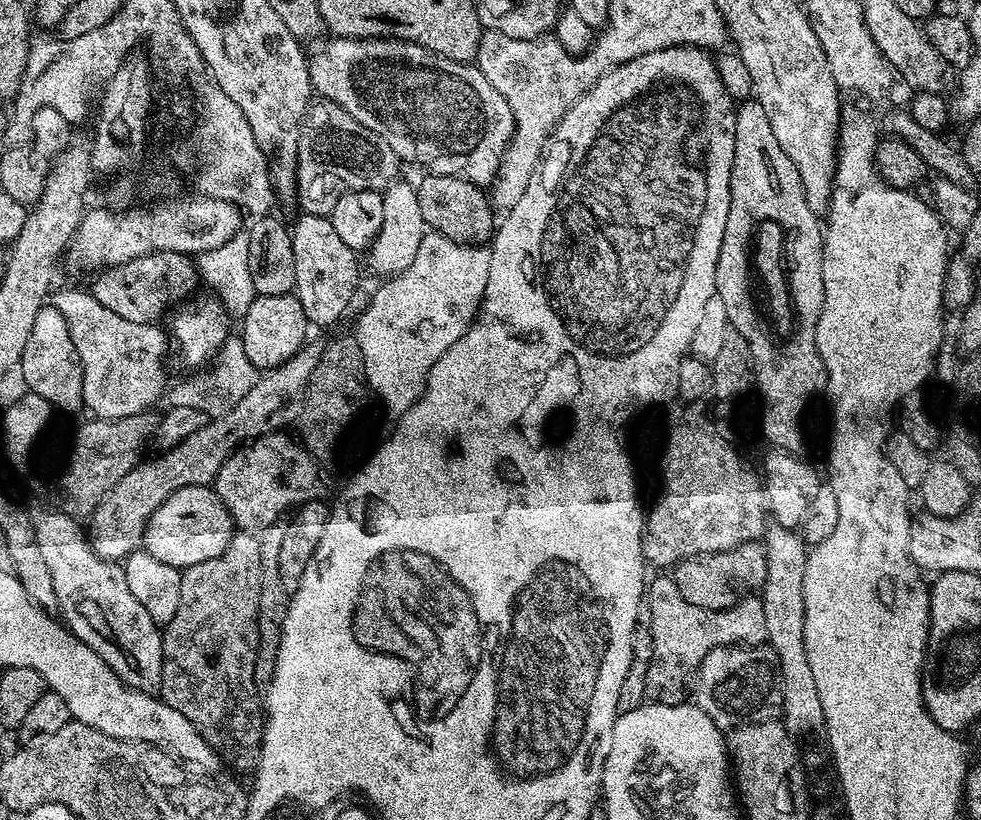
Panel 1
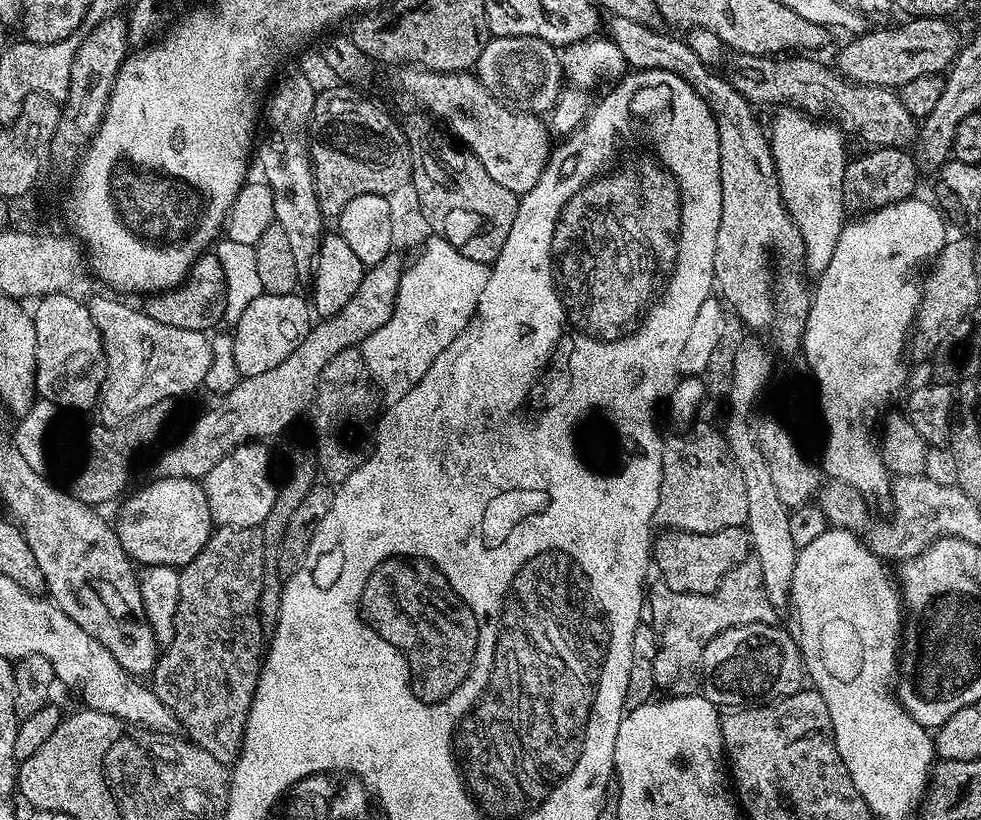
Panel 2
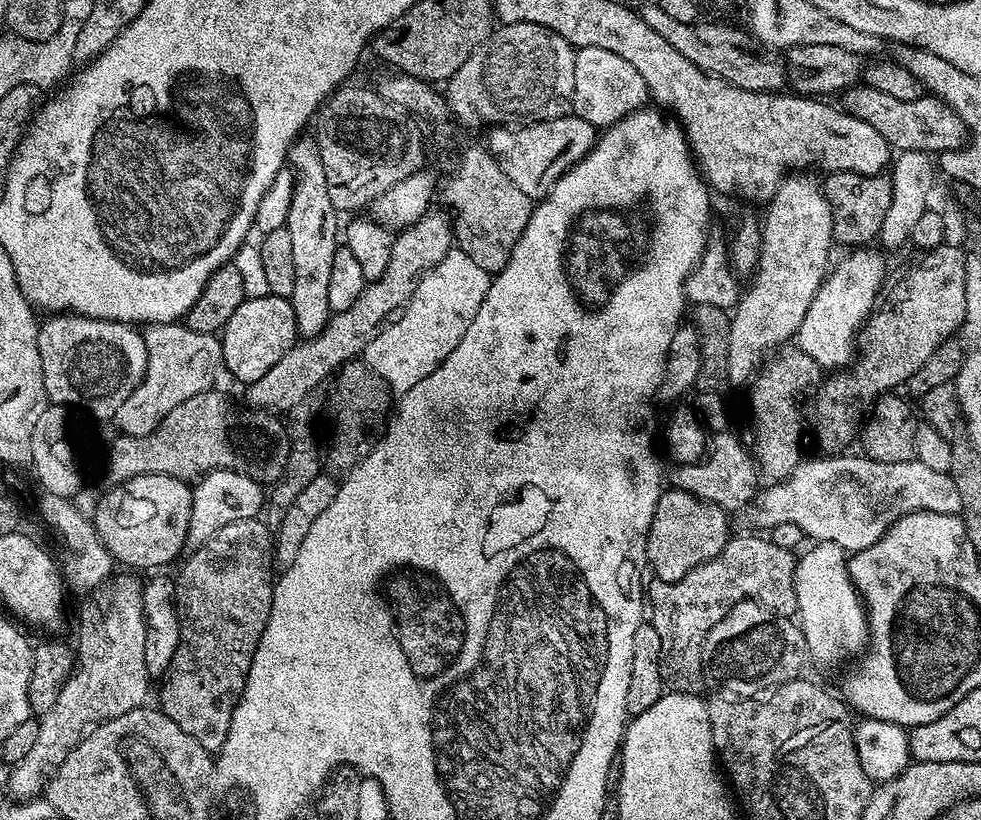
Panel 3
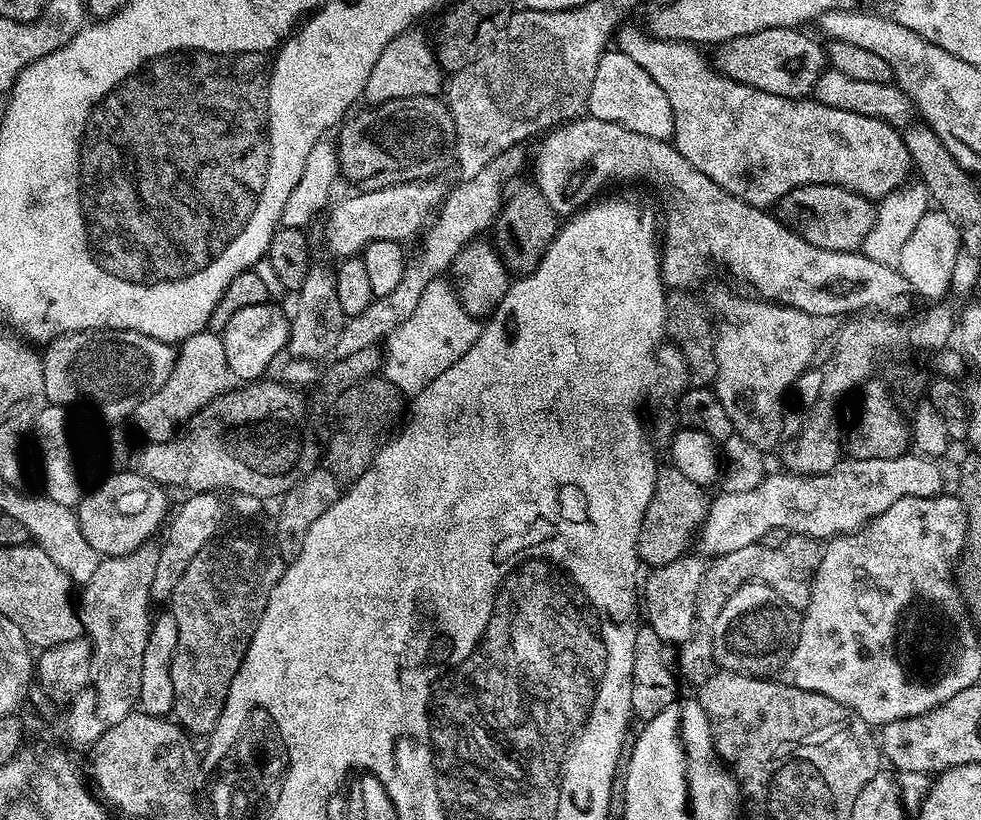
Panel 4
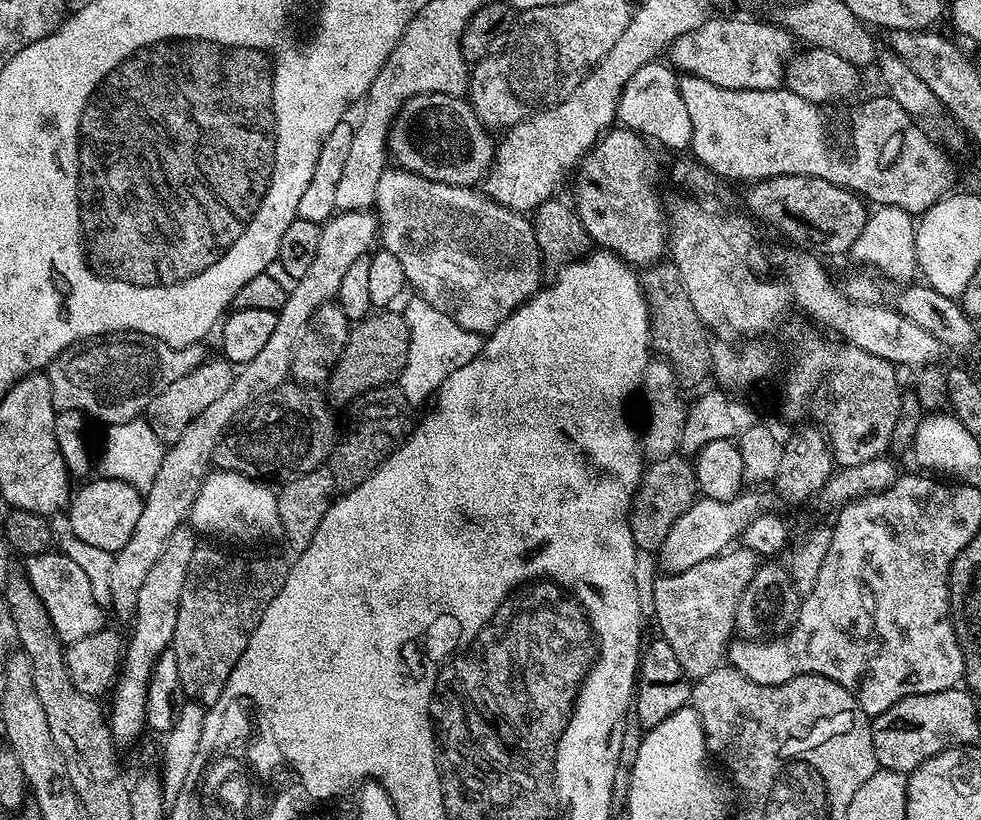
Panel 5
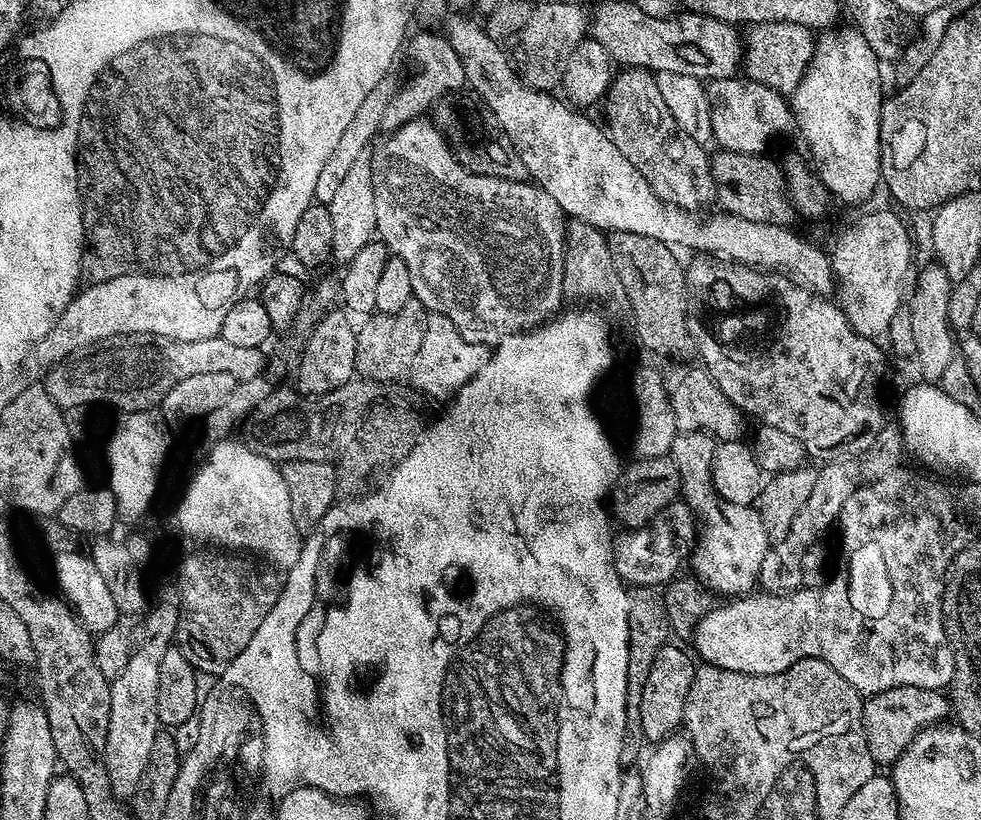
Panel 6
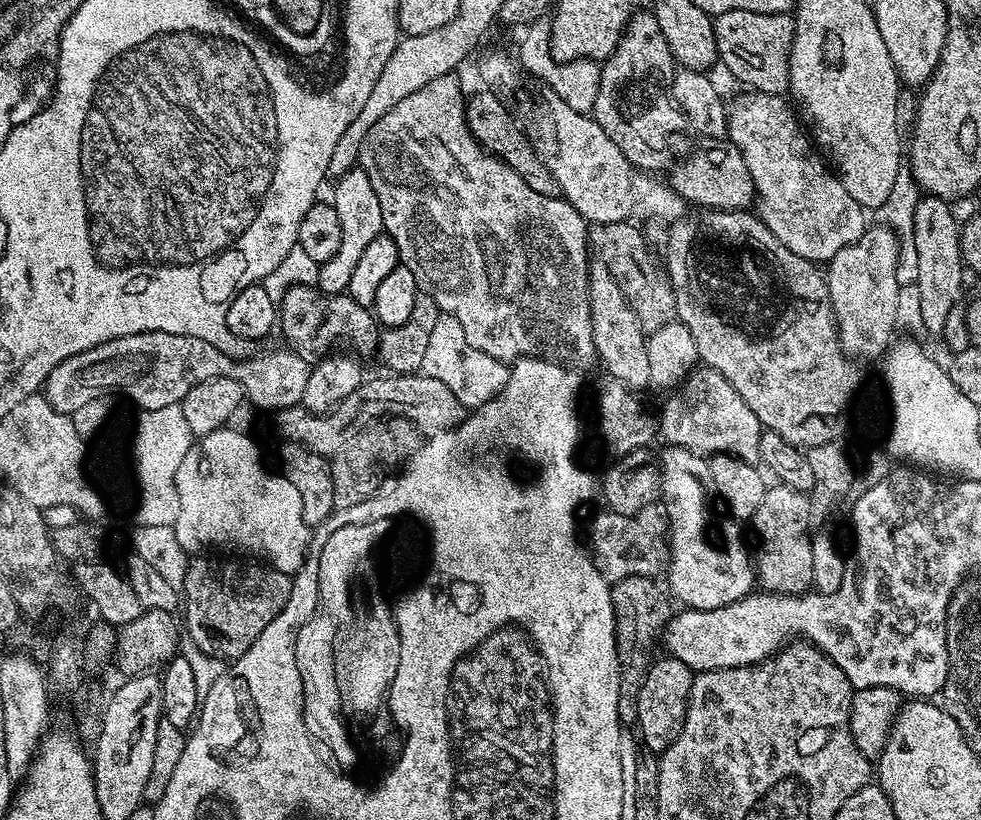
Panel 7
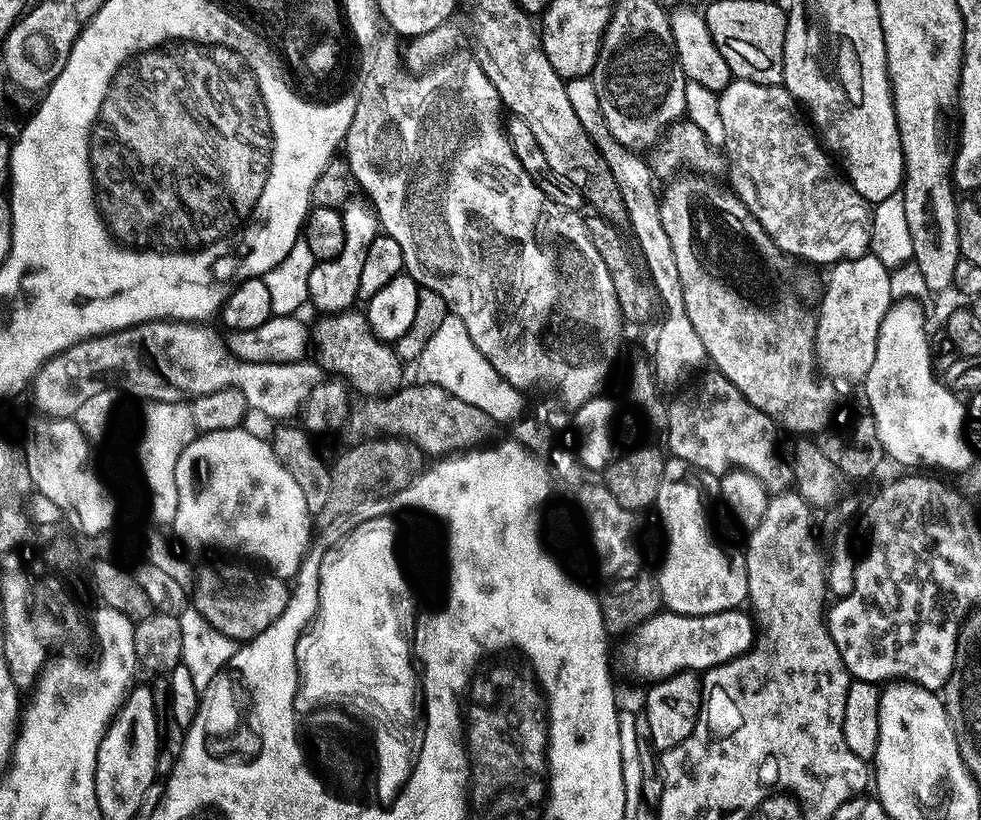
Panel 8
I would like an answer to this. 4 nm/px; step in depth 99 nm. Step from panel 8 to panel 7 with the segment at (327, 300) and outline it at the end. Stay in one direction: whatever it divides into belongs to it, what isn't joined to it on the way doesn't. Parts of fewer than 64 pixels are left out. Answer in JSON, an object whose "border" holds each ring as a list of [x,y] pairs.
{"border":[[[352,168],[335,184],[336,193],[330,196],[330,202],[338,210],[338,218],[342,222],[342,246],[338,246],[338,254],[334,254],[330,262],[319,265],[318,281],[319,291],[328,298],[347,293],[354,266],[358,266],[358,258],[362,258],[362,250],[366,250],[366,246],[384,232],[382,206],[378,206],[378,194],[374,194],[374,186],[370,186],[370,178],[363,168]]]}

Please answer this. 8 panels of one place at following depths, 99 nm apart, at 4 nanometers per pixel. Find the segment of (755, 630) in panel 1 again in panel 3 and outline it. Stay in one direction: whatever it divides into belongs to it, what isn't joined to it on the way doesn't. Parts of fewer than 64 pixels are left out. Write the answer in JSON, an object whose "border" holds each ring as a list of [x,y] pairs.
{"border":[[[733,535],[728,545],[710,562],[690,570],[676,582],[653,579],[646,588],[650,622],[662,638],[662,678],[673,692],[703,693],[706,673],[702,650],[706,634],[743,600],[759,600],[777,616],[796,616],[798,598],[794,590],[797,557],[788,548],[760,536]]]}

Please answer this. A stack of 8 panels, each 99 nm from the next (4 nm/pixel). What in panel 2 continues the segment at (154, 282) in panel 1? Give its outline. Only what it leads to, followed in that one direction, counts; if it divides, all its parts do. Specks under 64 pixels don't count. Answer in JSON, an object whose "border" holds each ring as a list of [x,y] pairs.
{"border":[[[209,250],[201,254],[192,263],[188,277],[175,288],[151,293],[145,297],[142,310],[148,317],[154,318],[162,325],[177,327],[178,330],[194,330],[207,333],[216,323],[223,321],[224,304],[227,302],[227,286],[224,281],[223,268],[215,251]]]}

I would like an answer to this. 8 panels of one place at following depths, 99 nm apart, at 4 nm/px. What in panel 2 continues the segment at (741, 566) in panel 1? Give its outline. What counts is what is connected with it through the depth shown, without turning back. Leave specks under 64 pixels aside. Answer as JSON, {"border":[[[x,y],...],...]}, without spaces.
{"border":[[[743,527],[723,528],[717,532],[677,532],[665,531],[665,536],[657,535],[654,540],[654,568],[660,571],[659,579],[675,592],[689,592],[690,594],[706,594],[712,592],[722,582],[724,575],[735,564],[749,559],[750,545],[747,531]]]}

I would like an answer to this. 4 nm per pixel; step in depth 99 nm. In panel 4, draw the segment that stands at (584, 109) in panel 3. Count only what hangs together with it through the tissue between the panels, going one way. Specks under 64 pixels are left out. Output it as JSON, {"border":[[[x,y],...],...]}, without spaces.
{"border":[[[606,50],[596,64],[595,76],[588,92],[586,108],[589,115],[600,121],[614,122],[626,126],[638,134],[647,137],[668,140],[673,132],[673,110],[666,99],[666,94],[658,87],[650,74],[618,50]]]}

